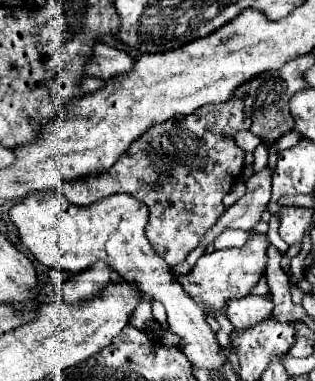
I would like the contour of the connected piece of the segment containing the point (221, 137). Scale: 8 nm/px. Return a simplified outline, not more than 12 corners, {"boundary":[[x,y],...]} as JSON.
{"boundary":[[239,97],[153,125],[73,205],[149,209],[167,265],[201,243],[245,165]]}

